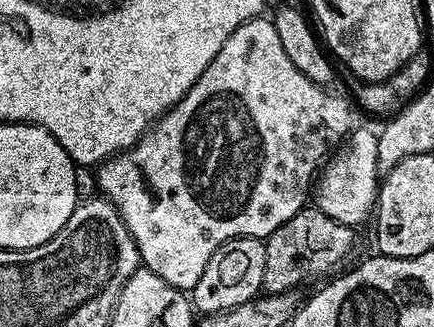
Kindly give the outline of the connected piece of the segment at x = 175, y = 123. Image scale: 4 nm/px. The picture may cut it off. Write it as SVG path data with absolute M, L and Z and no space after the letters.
M272 18L249 19L242 27L235 29L235 33L227 37L227 41L223 41L223 49L215 53L215 61L211 61L211 65L203 69L199 81L195 81L195 85L191 85L189 92L145 132L145 136L133 146L133 150L122 151L112 159L106 159L96 168L97 183L101 186L100 194L113 203L117 212L123 217L139 249L142 264L148 267L151 273L163 277L167 285L177 287L186 293L192 292L199 277L203 277L203 269L207 269L207 261L211 261L214 253L227 240L260 239L264 241L271 233L275 233L275 229L279 229L279 225L291 221L295 213L299 213L307 206L311 199L311 188L330 154L329 143L340 144L354 126L353 115L349 112L351 103L348 98L345 99L332 95L322 84L303 77L303 73L295 69L291 57L287 57L283 44L279 42L279 33L275 33Z

